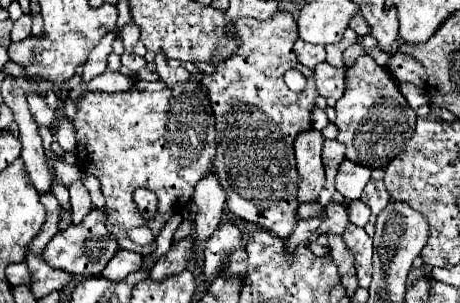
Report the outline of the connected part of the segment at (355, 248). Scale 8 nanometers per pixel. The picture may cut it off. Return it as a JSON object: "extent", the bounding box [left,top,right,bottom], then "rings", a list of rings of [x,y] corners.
{"extent":[343,225,373,287],"rings":[[[349,225],[343,233],[345,245],[353,253],[355,269],[357,269],[357,281],[359,287],[369,287],[371,283],[371,251],[373,251],[373,239],[365,233],[365,229]]]}

